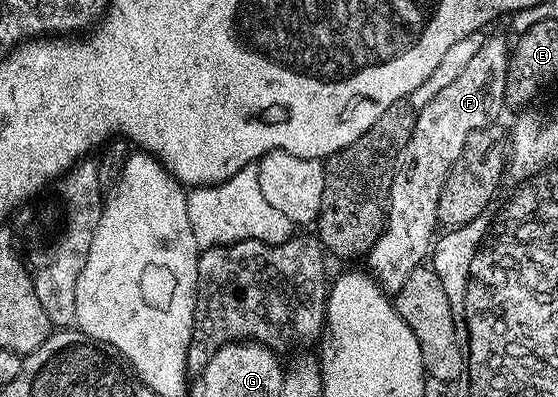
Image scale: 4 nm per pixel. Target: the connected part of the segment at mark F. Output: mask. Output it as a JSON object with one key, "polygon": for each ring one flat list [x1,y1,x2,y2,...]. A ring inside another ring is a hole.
{"polygon":[[485,36,480,42,478,55,470,59,462,75,458,75,450,87,442,87,442,91,416,113,414,131,392,170,384,231,366,254,367,272,385,293,394,295,402,291,406,279,410,279,410,271,421,268,429,260,438,230,438,199,448,174,465,156,464,148,472,133,494,124,496,116,506,109,504,92,509,56,510,41,504,37]]}

